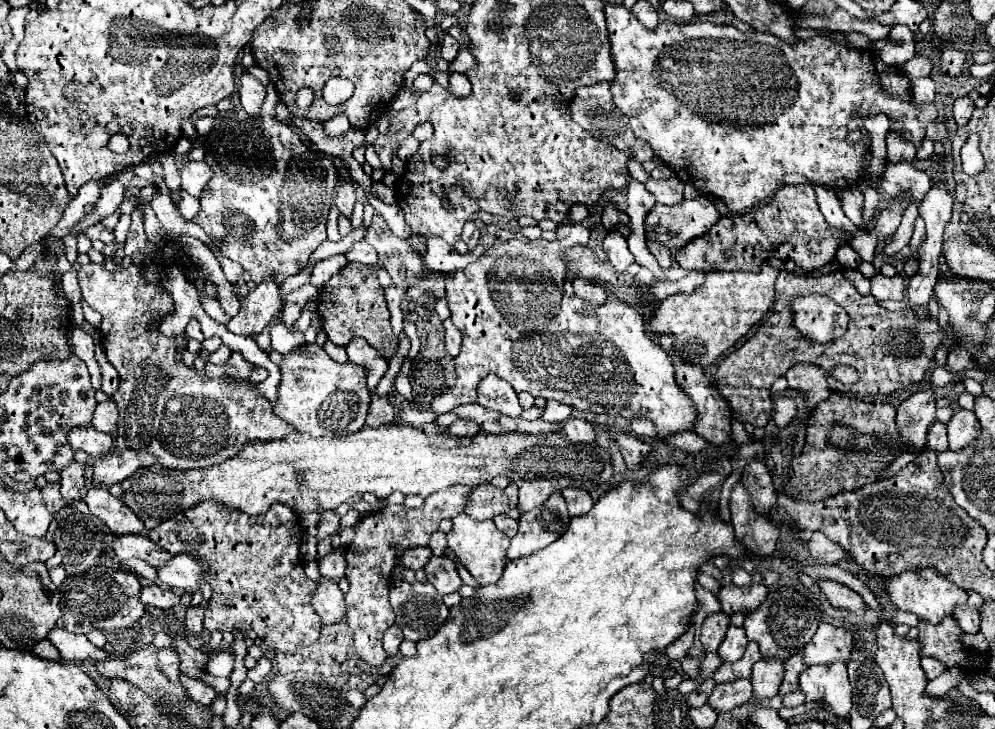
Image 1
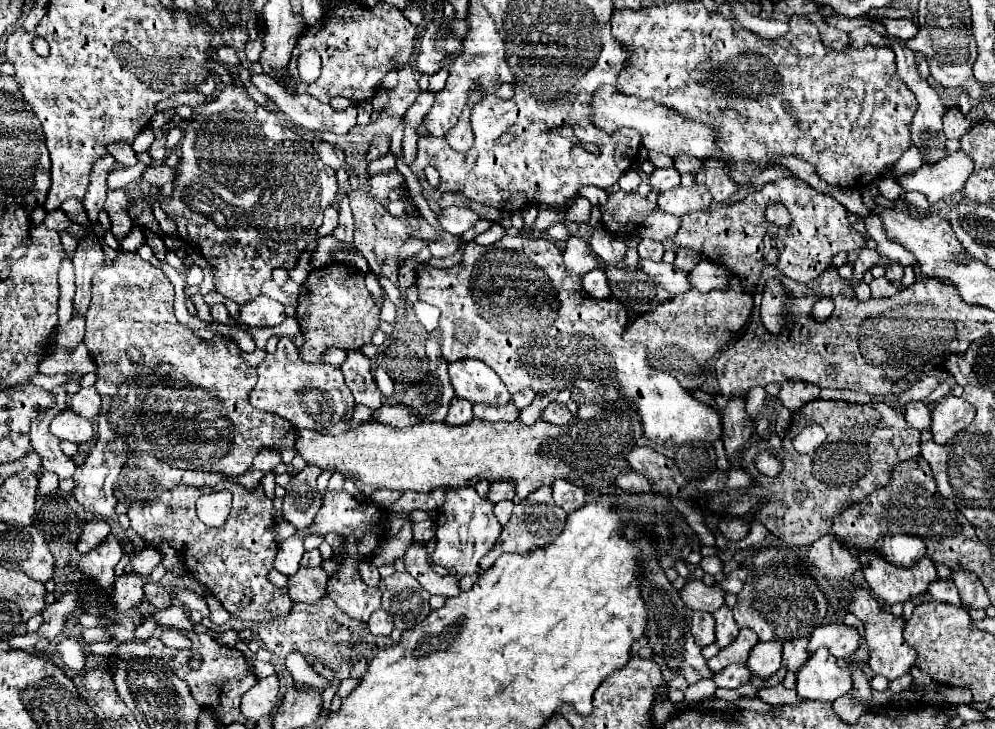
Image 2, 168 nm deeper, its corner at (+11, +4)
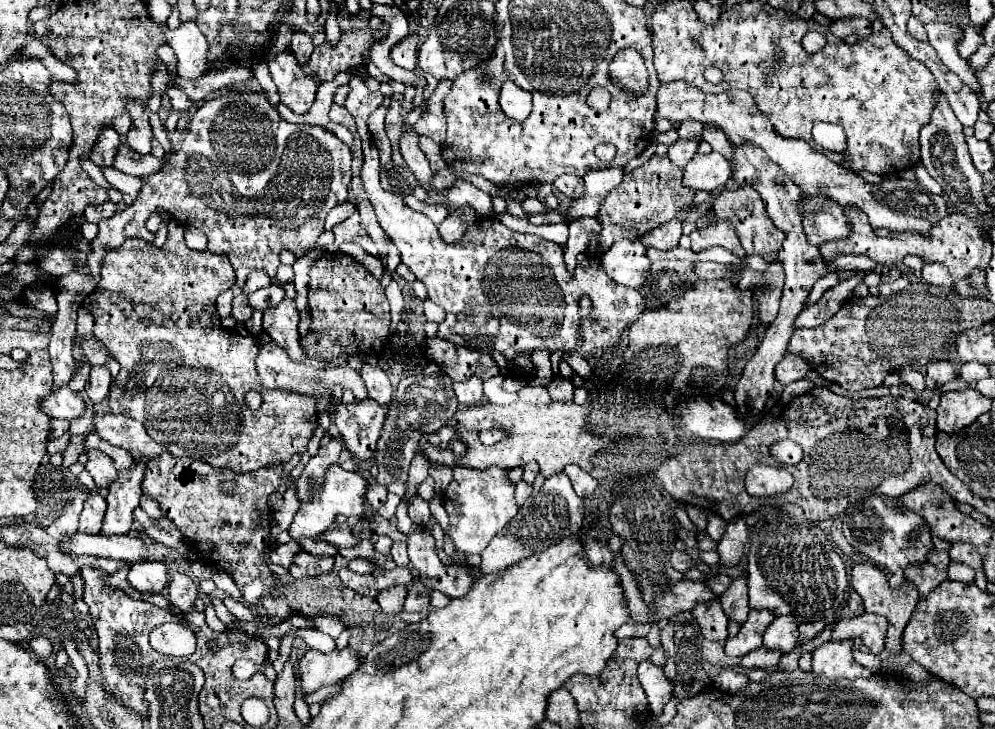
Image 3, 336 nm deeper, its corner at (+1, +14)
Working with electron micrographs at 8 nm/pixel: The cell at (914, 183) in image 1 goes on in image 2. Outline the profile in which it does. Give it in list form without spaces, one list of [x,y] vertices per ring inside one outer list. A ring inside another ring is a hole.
[[[959,150],[933,166],[923,164],[917,172],[901,176],[897,182],[905,190],[921,192],[933,204],[941,198],[955,196],[957,192],[961,192],[971,172],[973,172],[973,160]]]

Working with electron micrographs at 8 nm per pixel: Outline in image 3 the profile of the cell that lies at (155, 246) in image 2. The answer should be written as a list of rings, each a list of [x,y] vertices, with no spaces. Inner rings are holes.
[[[115,168],[105,170],[103,174],[105,174],[107,182],[109,182],[111,186],[115,186],[117,190],[121,190],[123,194],[127,194],[127,196],[131,196],[131,198],[139,198],[139,190],[141,190],[141,186],[143,186],[143,182],[141,182],[139,178],[127,176],[127,174],[123,174],[123,172],[115,170]]]

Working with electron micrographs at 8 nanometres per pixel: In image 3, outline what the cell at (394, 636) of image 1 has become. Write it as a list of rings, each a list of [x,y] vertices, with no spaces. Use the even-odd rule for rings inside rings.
[[[391,586],[383,590],[383,594],[379,594],[377,602],[385,614],[399,614],[403,610],[405,596],[407,596],[405,586]]]

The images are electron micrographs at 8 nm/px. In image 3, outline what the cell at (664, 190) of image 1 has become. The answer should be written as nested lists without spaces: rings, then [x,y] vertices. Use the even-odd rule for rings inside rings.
[[[677,140],[673,146],[669,146],[667,158],[669,158],[675,166],[685,168],[685,166],[691,162],[691,158],[695,156],[697,146],[699,146],[697,140]]]

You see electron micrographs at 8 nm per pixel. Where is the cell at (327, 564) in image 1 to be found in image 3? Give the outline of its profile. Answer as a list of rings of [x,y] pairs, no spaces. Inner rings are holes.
[[[303,538],[303,540],[299,540],[299,544],[303,546],[305,552],[309,552],[309,554],[313,554],[313,556],[325,556],[325,552],[331,554],[331,556],[337,554],[337,548],[335,548],[335,546],[331,546],[329,542],[323,542],[323,540],[319,540],[319,538],[313,538],[313,540]]]

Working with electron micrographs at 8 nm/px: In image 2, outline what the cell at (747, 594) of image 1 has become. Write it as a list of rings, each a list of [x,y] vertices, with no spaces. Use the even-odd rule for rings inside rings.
[[[691,580],[683,586],[679,596],[687,608],[713,614],[723,604],[725,592],[719,590],[717,586],[705,586],[701,580]]]

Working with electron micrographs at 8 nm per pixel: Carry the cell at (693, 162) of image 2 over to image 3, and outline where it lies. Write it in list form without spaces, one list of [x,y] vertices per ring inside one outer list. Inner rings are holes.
[[[685,120],[683,124],[679,127],[677,130],[678,135],[680,138],[691,138],[695,137],[699,141],[701,141],[702,136],[702,131],[703,131],[703,126],[701,122],[697,120]]]

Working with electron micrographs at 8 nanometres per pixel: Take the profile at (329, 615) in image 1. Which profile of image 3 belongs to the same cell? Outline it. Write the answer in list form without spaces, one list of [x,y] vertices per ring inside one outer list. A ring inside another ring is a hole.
[[[299,552],[297,558],[293,560],[293,564],[289,566],[289,574],[295,580],[325,574],[329,570],[333,570],[333,558],[315,558],[315,556],[307,554],[307,552]]]

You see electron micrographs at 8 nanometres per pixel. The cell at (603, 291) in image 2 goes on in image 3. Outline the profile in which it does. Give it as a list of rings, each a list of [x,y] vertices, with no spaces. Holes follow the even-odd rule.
[[[619,240],[603,256],[601,266],[609,278],[627,288],[639,288],[645,282],[645,272],[651,262],[645,256],[641,240]]]

